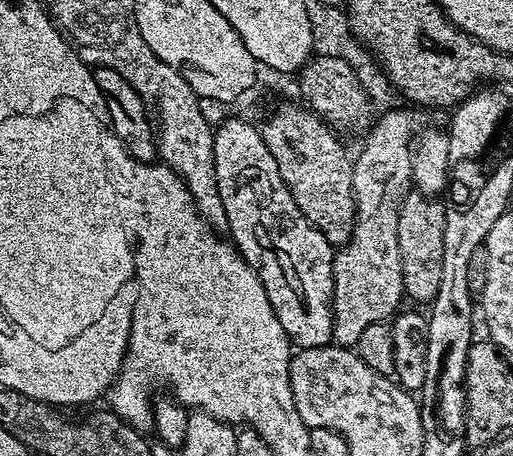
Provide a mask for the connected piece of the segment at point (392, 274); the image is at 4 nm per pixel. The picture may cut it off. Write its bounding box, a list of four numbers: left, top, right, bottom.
[332,112,413,348]

